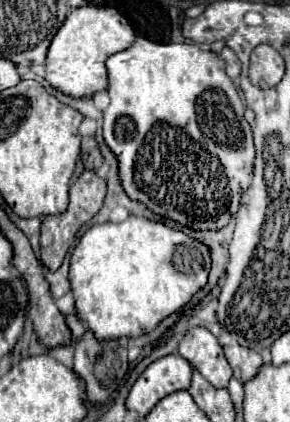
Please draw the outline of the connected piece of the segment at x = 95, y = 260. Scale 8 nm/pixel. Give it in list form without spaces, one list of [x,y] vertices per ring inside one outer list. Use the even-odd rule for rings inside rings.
[[[127,217],[123,223],[101,223],[85,231],[71,253],[69,283],[75,297],[75,313],[87,323],[97,341],[139,337],[151,333],[165,317],[179,311],[189,299],[205,287],[209,275],[209,249],[181,231],[143,217]]]

